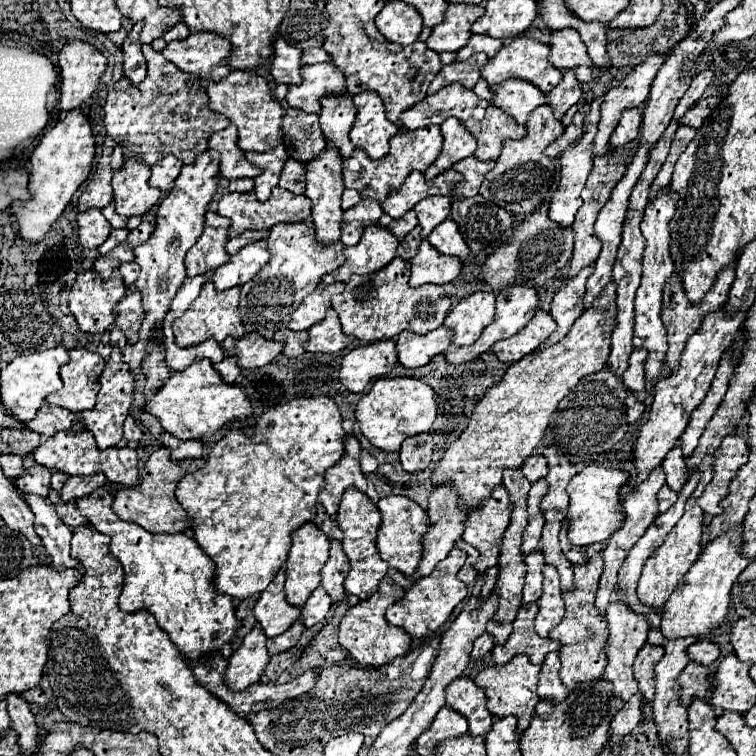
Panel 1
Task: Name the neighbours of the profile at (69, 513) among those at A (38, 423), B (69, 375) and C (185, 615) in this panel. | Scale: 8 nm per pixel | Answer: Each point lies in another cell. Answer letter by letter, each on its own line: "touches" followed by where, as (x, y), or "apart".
A: apart
B: apart
C: touches (82, 514)

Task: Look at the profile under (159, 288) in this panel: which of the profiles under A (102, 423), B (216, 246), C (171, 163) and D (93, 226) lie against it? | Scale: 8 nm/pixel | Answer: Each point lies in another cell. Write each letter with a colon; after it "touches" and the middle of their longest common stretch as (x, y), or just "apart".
A: touches (129, 368)
B: touches (194, 244)
C: touches (174, 180)
D: apart

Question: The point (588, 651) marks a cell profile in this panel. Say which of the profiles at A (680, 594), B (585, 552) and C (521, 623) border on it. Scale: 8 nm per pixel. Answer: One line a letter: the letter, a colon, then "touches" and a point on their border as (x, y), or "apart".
A: apart
B: touches (588, 559)
C: touches (557, 641)

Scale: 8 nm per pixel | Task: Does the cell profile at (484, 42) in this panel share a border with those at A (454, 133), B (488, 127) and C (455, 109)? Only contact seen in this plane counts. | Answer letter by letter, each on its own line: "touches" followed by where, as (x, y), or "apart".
A: apart
B: apart
C: apart

